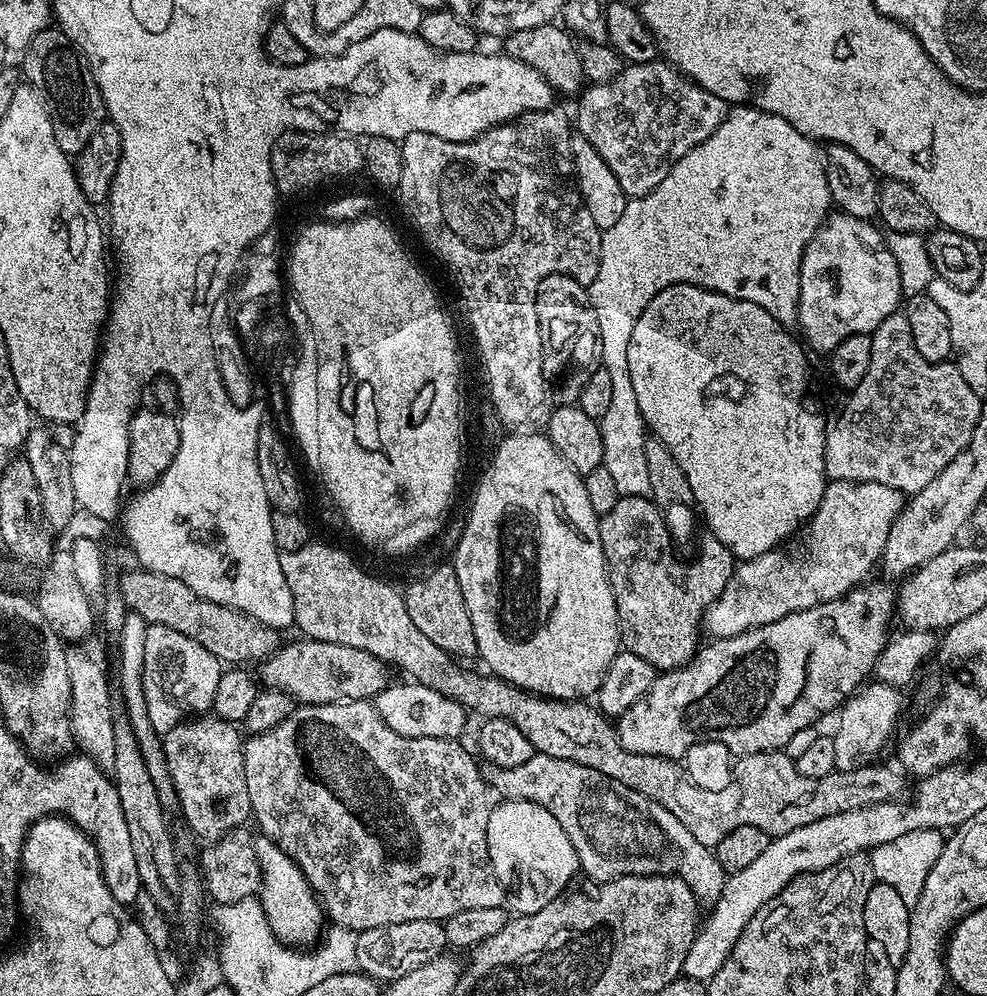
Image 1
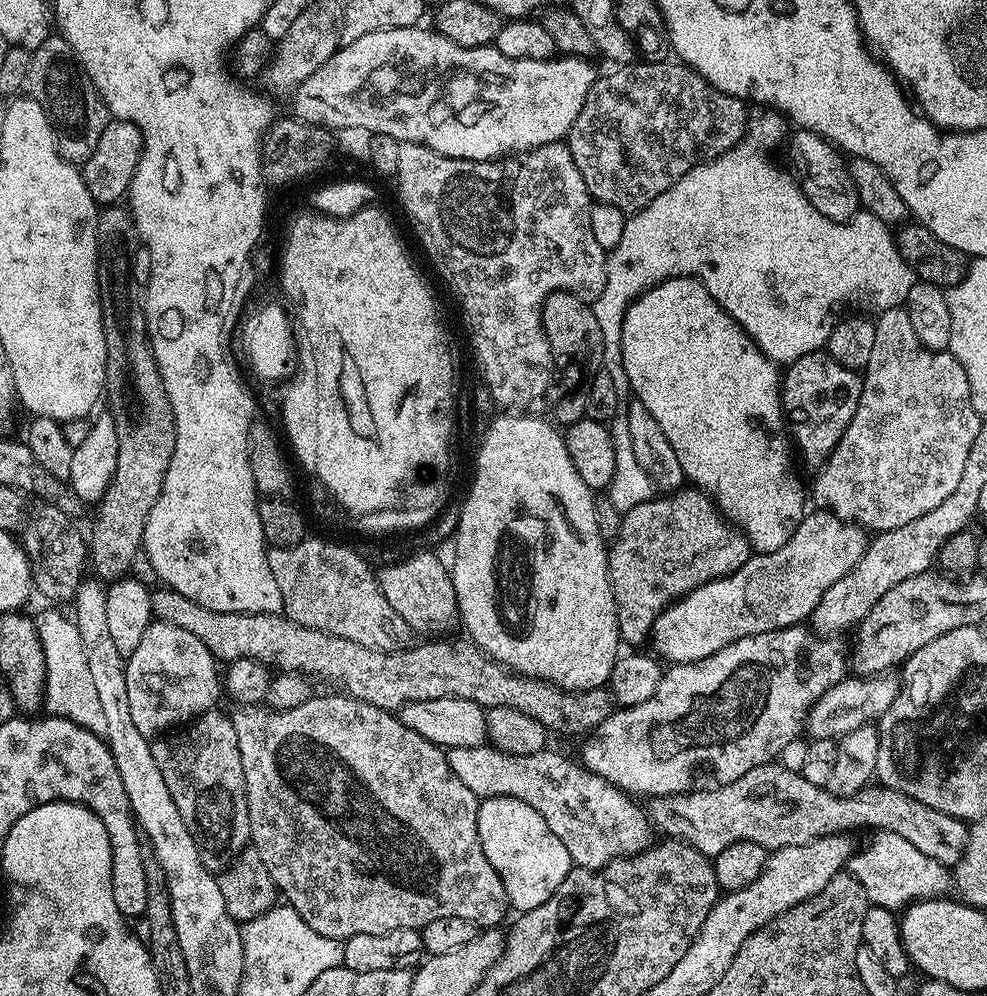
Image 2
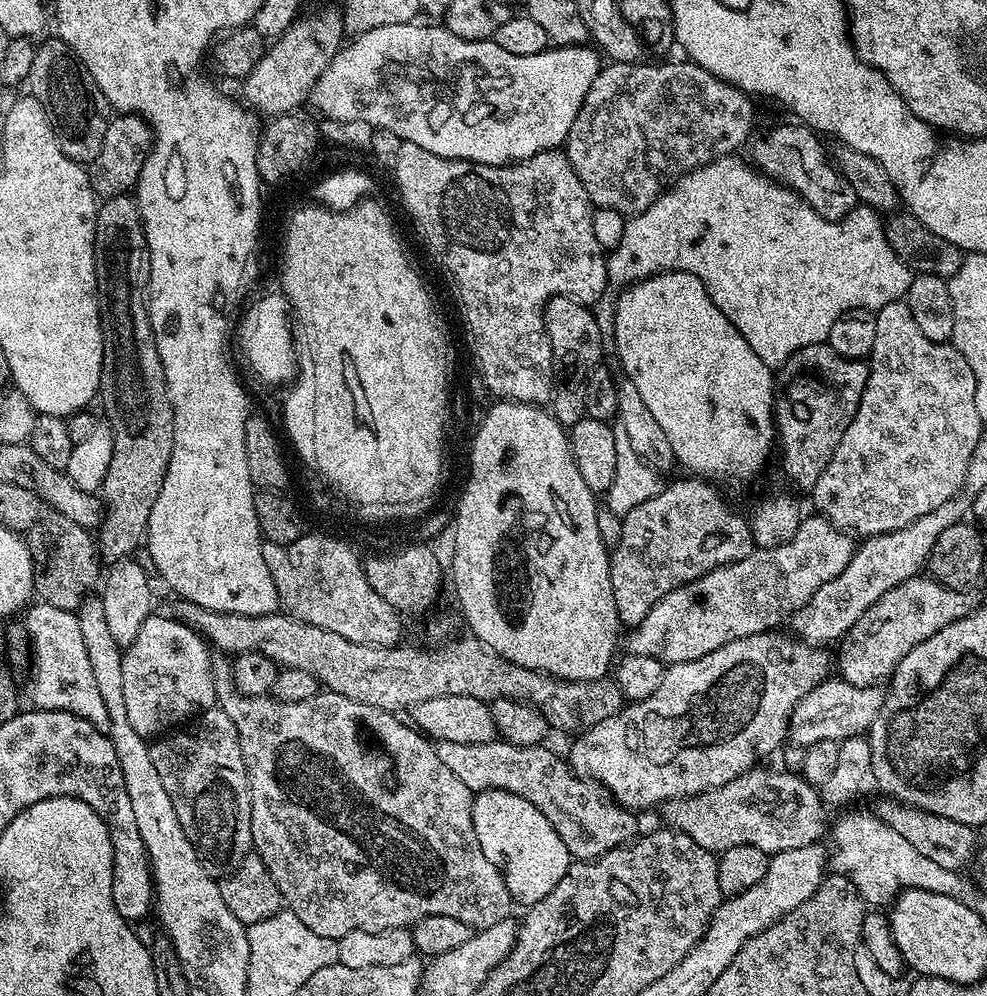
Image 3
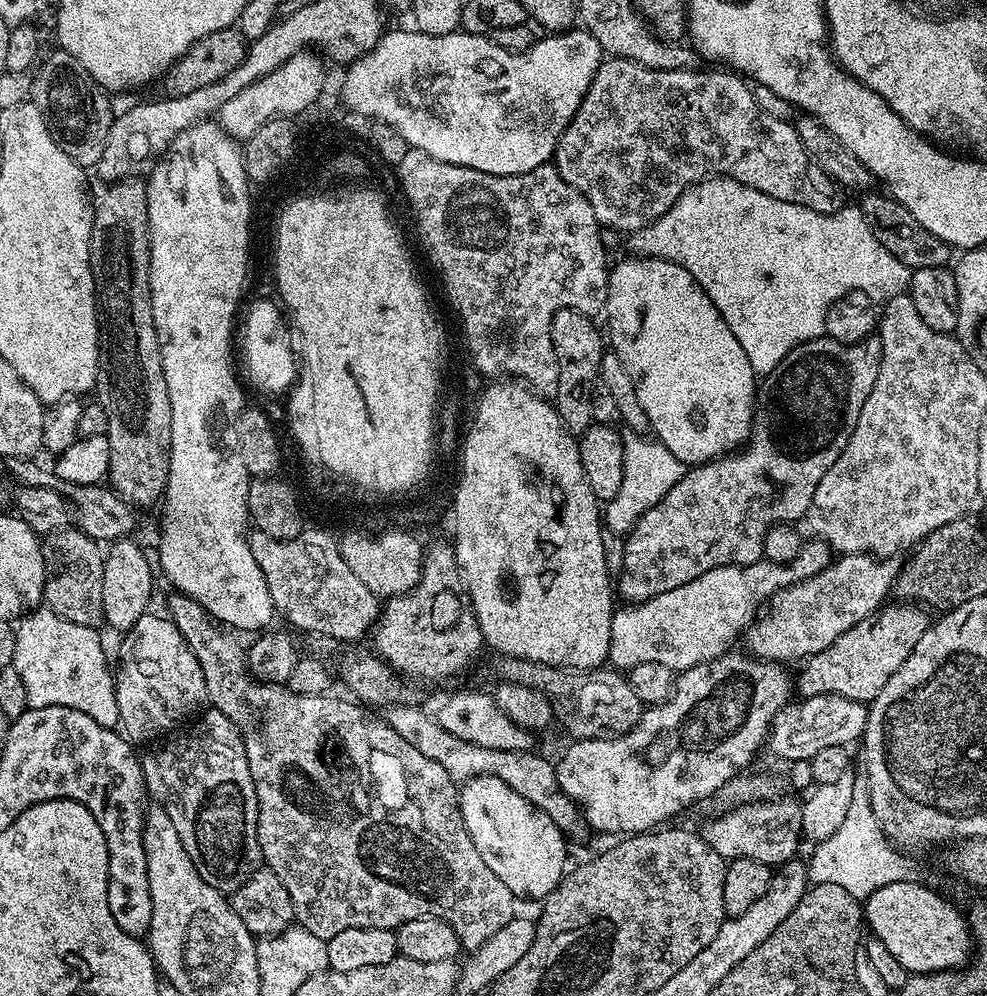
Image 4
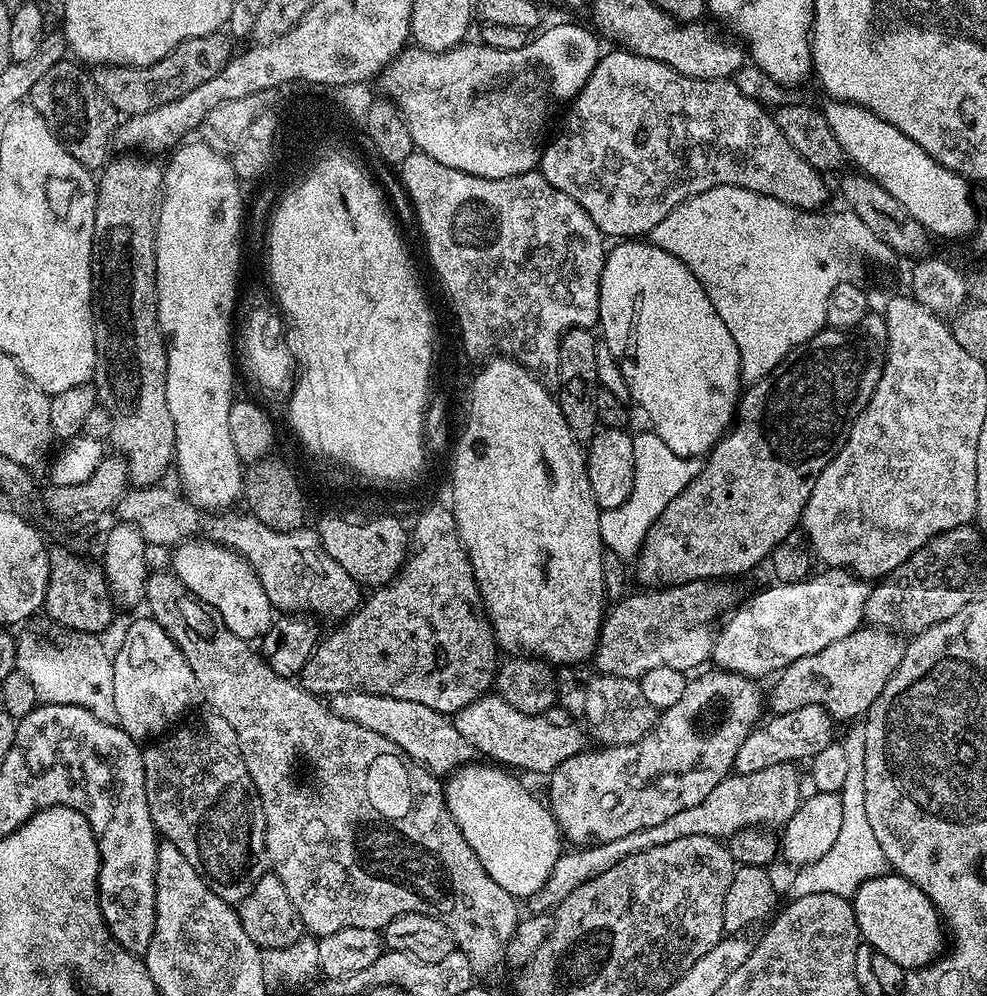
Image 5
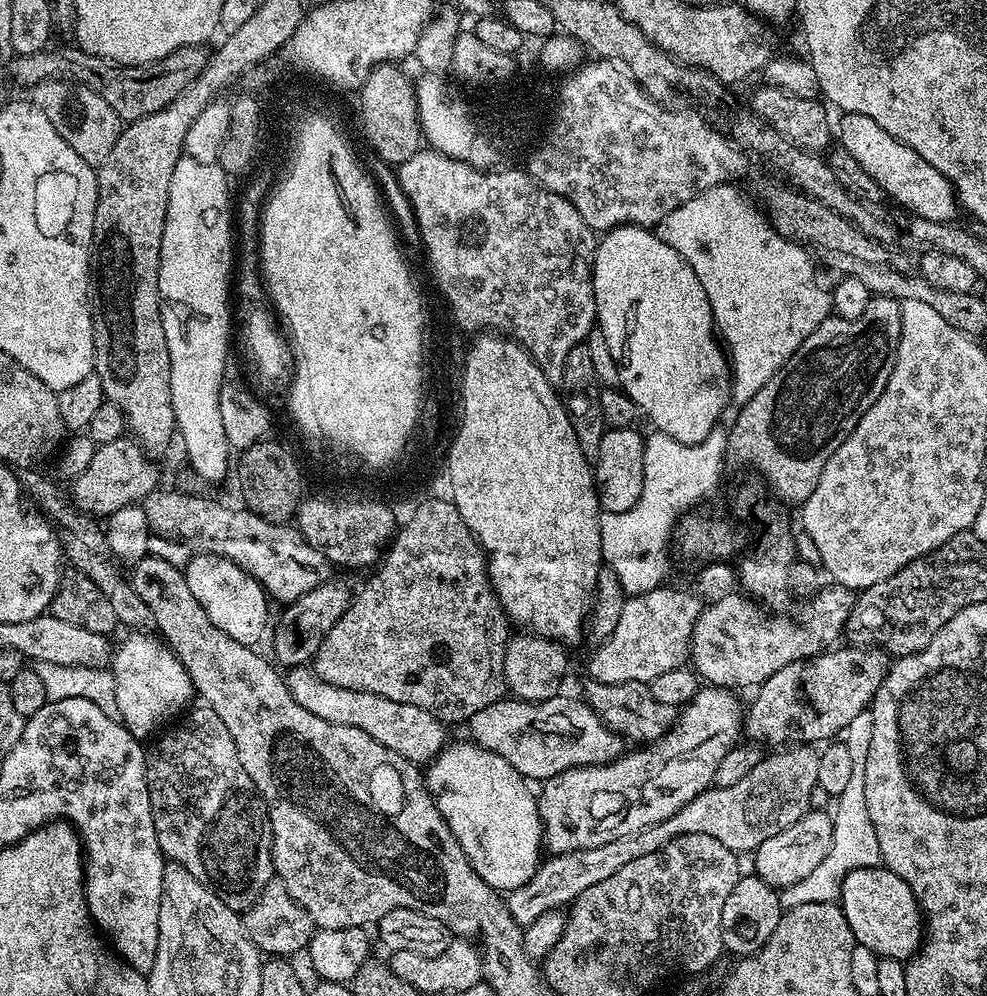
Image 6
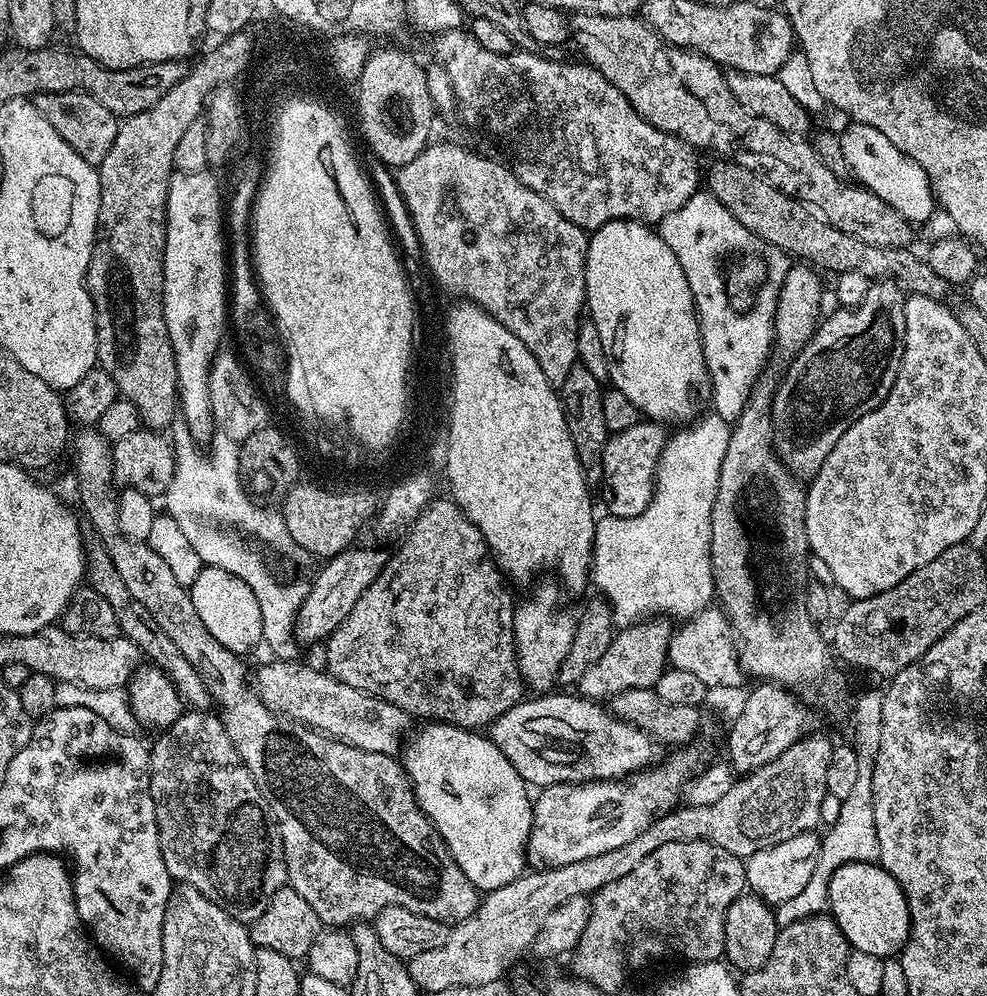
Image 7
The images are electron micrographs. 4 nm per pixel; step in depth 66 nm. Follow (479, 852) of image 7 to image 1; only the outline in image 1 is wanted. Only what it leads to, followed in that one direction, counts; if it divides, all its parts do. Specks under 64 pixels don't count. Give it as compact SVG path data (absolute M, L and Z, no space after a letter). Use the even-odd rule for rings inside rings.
M501 799L492 809L486 826L486 846L494 874L504 888L506 904L521 916L538 914L554 898L564 895L565 888L577 879L580 859L558 826L558 818L542 806L525 800Z

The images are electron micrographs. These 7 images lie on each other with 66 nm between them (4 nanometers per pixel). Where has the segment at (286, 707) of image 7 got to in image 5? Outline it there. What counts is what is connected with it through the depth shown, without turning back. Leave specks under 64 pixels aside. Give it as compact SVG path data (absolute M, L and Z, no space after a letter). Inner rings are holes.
M353 690L331 697L330 707L334 714L358 726L366 726L366 730L374 730L374 734L382 734L382 738L390 738L394 746L401 748L409 758L437 778L447 777L457 768L463 768L477 759L474 746L458 734L455 723L445 713L422 706L422 702L406 702L402 698Z

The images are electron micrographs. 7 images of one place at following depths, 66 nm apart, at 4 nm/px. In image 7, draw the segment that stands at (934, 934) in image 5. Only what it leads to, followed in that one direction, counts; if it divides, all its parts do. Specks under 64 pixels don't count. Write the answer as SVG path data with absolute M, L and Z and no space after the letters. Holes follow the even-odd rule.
M854 862L834 870L828 886L827 911L838 922L842 934L855 951L874 954L881 958L892 958L899 953L908 940L910 932L910 912L906 906L906 898L894 882L894 878L879 863Z

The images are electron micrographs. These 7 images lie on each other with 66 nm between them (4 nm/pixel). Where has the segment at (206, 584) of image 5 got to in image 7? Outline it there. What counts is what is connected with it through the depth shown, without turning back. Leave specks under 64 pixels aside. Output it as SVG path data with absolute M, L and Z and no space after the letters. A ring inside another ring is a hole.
M201 567L198 578L194 578L190 589L194 610L198 610L198 618L206 625L206 630L226 646L226 650L237 654L245 654L257 643L263 641L262 610L258 610L258 598L254 598L254 590L242 582L234 574L221 568Z

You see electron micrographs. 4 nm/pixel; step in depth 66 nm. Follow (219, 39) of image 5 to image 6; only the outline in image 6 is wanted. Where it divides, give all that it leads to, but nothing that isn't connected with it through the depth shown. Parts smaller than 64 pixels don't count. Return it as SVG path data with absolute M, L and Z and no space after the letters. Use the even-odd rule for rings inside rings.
M66 44L59 47L44 49L38 54L14 56L10 62L11 81L14 80L25 88L57 79L86 85L100 98L105 99L121 121L127 123L157 113L174 101L178 94L182 94L190 86L190 82L198 78L208 64L210 55L203 45L188 45L171 51L166 58L158 59L154 63L113 65L111 61L92 55L79 46Z

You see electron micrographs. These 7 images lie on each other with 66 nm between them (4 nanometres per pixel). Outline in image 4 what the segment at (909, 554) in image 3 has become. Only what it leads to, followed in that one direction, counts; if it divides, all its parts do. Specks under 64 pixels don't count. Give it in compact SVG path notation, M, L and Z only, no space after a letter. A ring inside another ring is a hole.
M867 554L841 555L814 578L804 581L803 584L792 584L791 587L784 588L777 596L772 597L767 611L744 633L742 644L745 646L743 647L756 659L769 662L788 662L784 660L803 662L809 656L826 650L826 646L830 646L834 638L846 634L846 630L850 630L858 622L872 615L889 599L887 598L888 592L890 596L898 575L898 564L896 563L897 561L892 558L873 558Z

